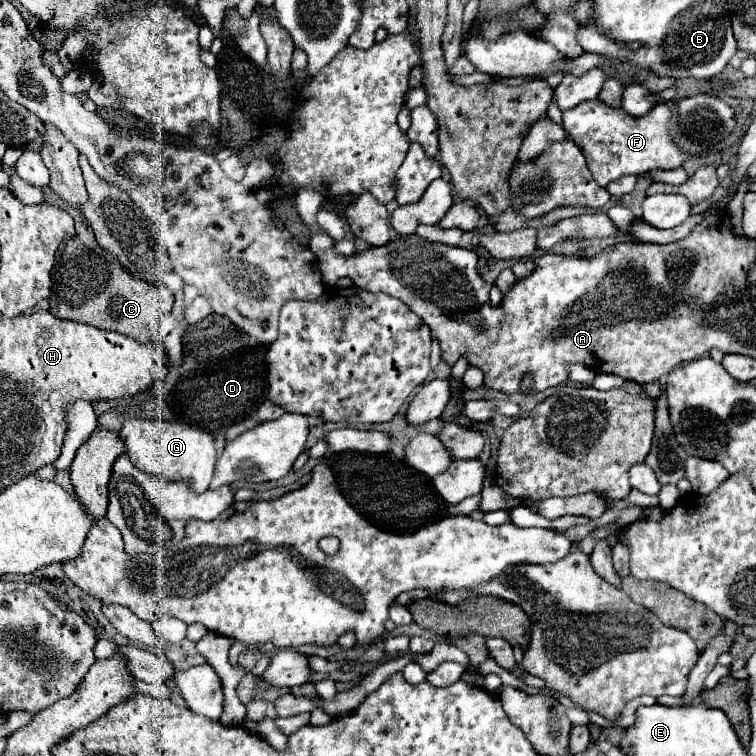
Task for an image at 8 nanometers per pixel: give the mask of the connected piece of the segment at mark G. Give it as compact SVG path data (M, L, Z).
M130 418L122 422L118 436L124 442L124 452L128 454L128 458L136 468L166 482L168 480L188 482L190 490L196 494L202 494L208 490L214 476L214 464L216 464L214 438L208 432L182 422Z

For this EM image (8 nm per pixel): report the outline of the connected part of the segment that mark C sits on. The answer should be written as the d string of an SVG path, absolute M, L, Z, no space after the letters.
M68 206L68 212L74 218L76 234L66 238L56 252L56 282L50 294L50 312L58 318L84 322L102 330L126 334L140 342L150 342L158 332L160 316L172 310L174 294L164 284L148 284L134 278L130 272L124 272L118 258L98 246L84 214L72 206Z

